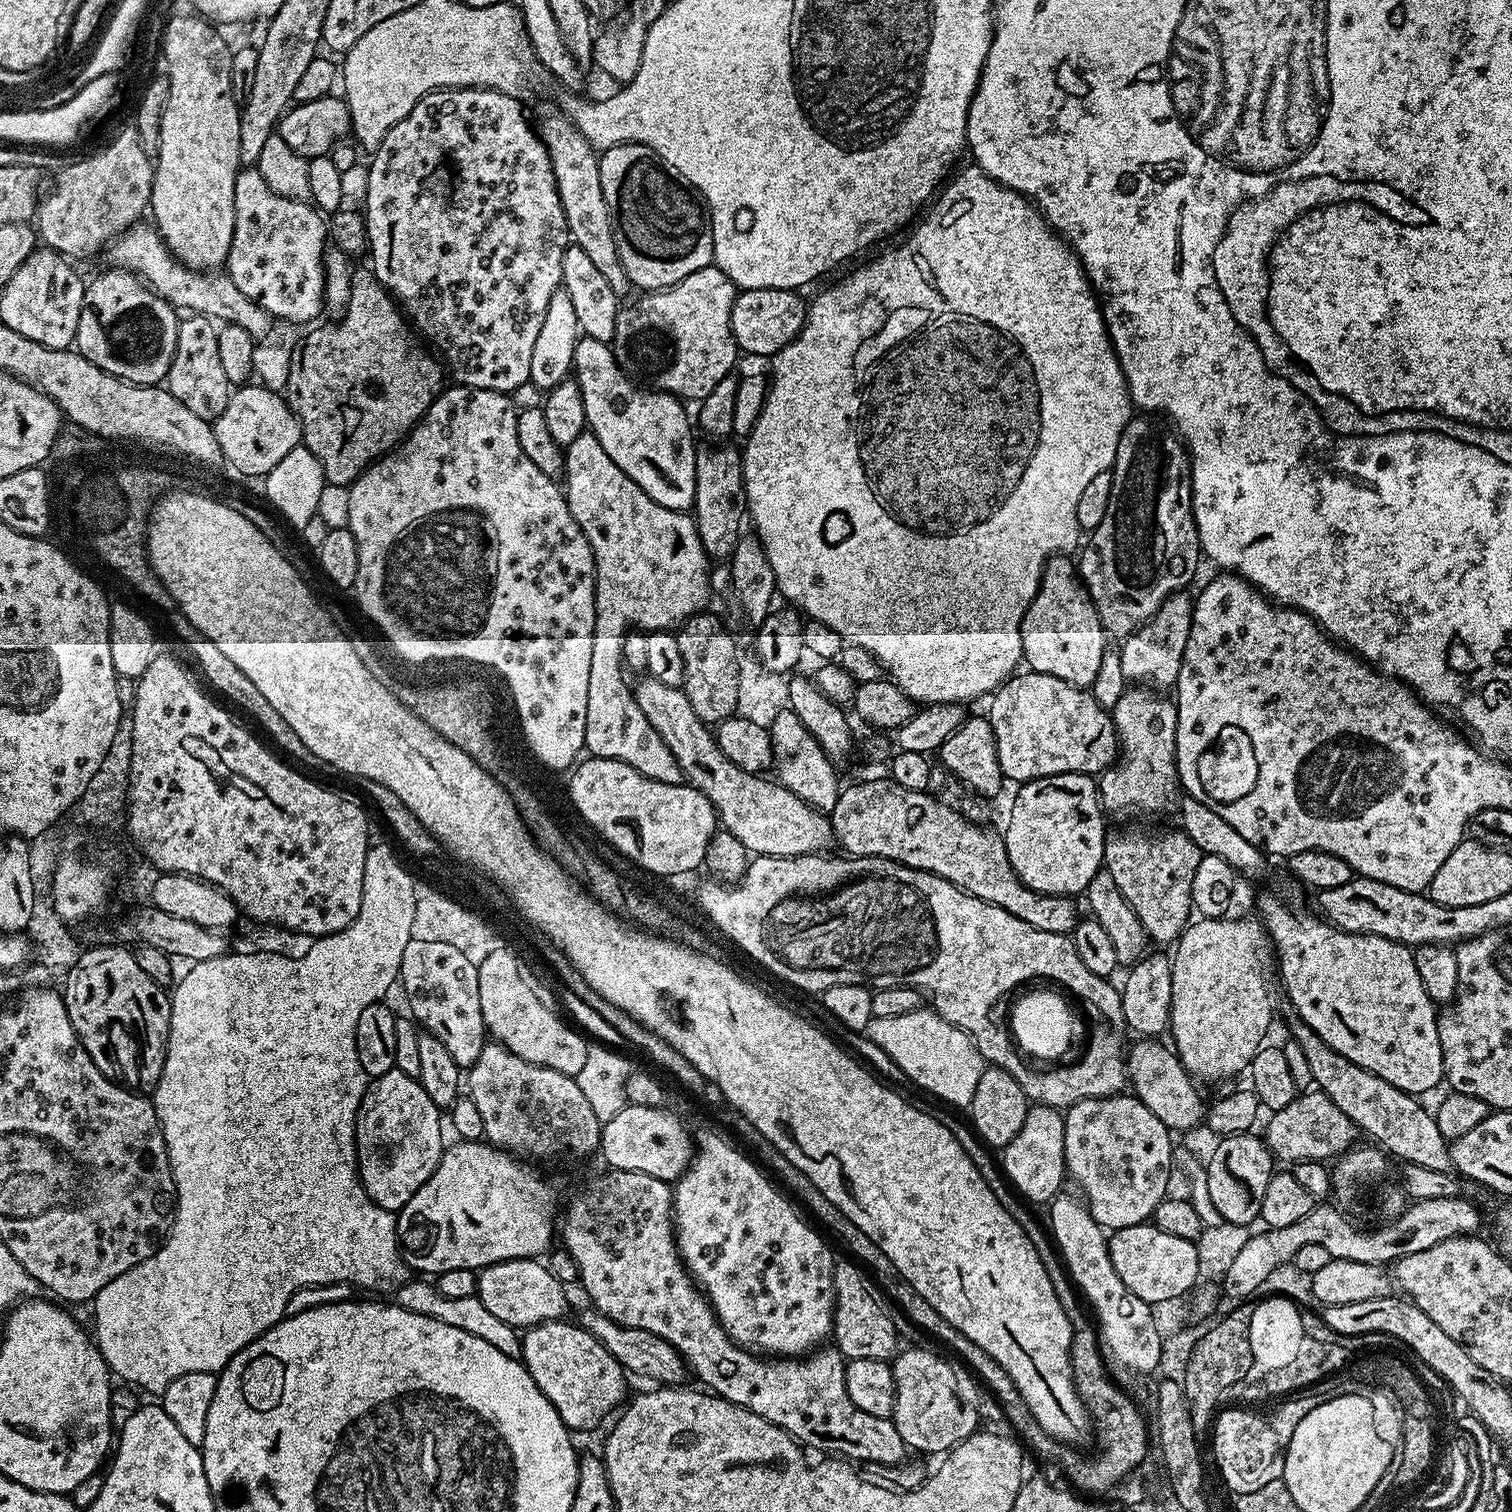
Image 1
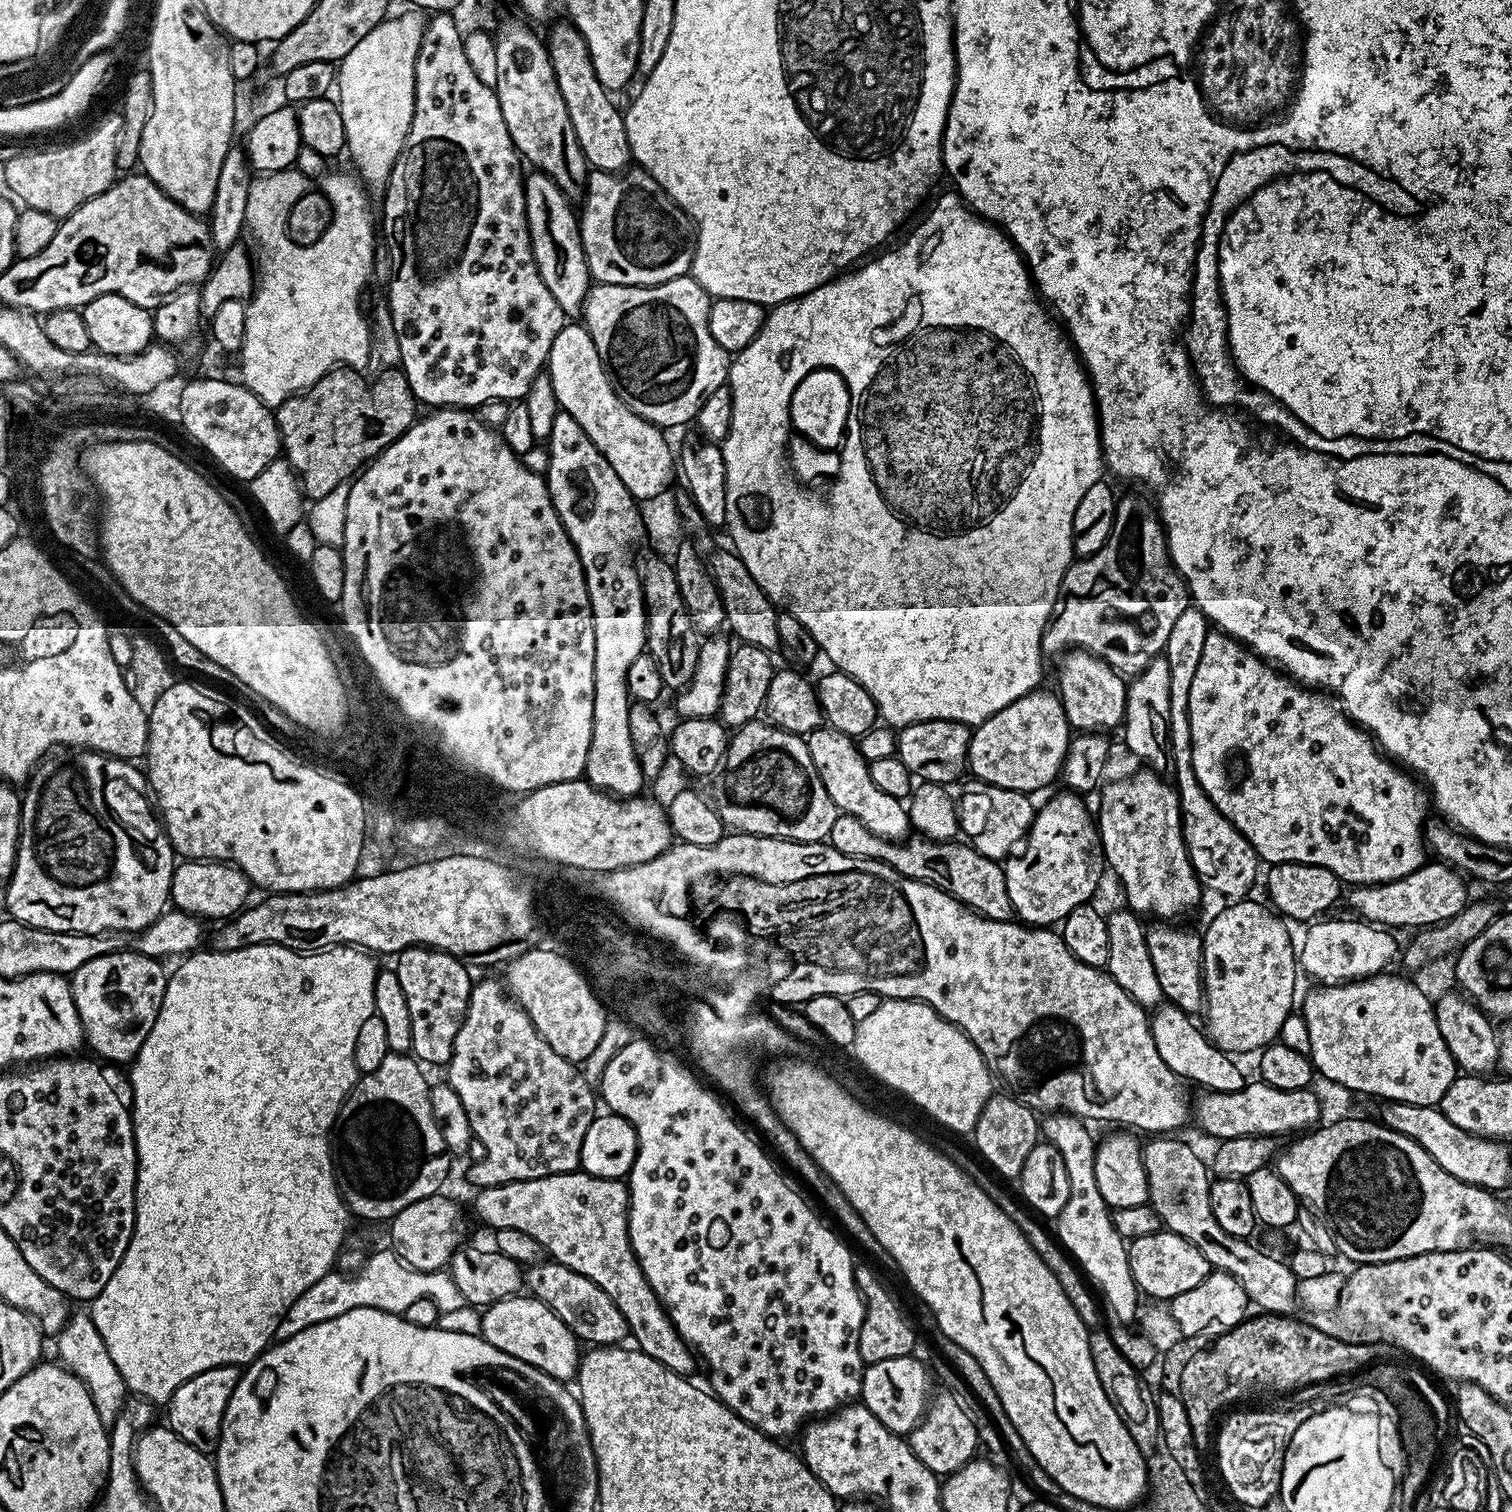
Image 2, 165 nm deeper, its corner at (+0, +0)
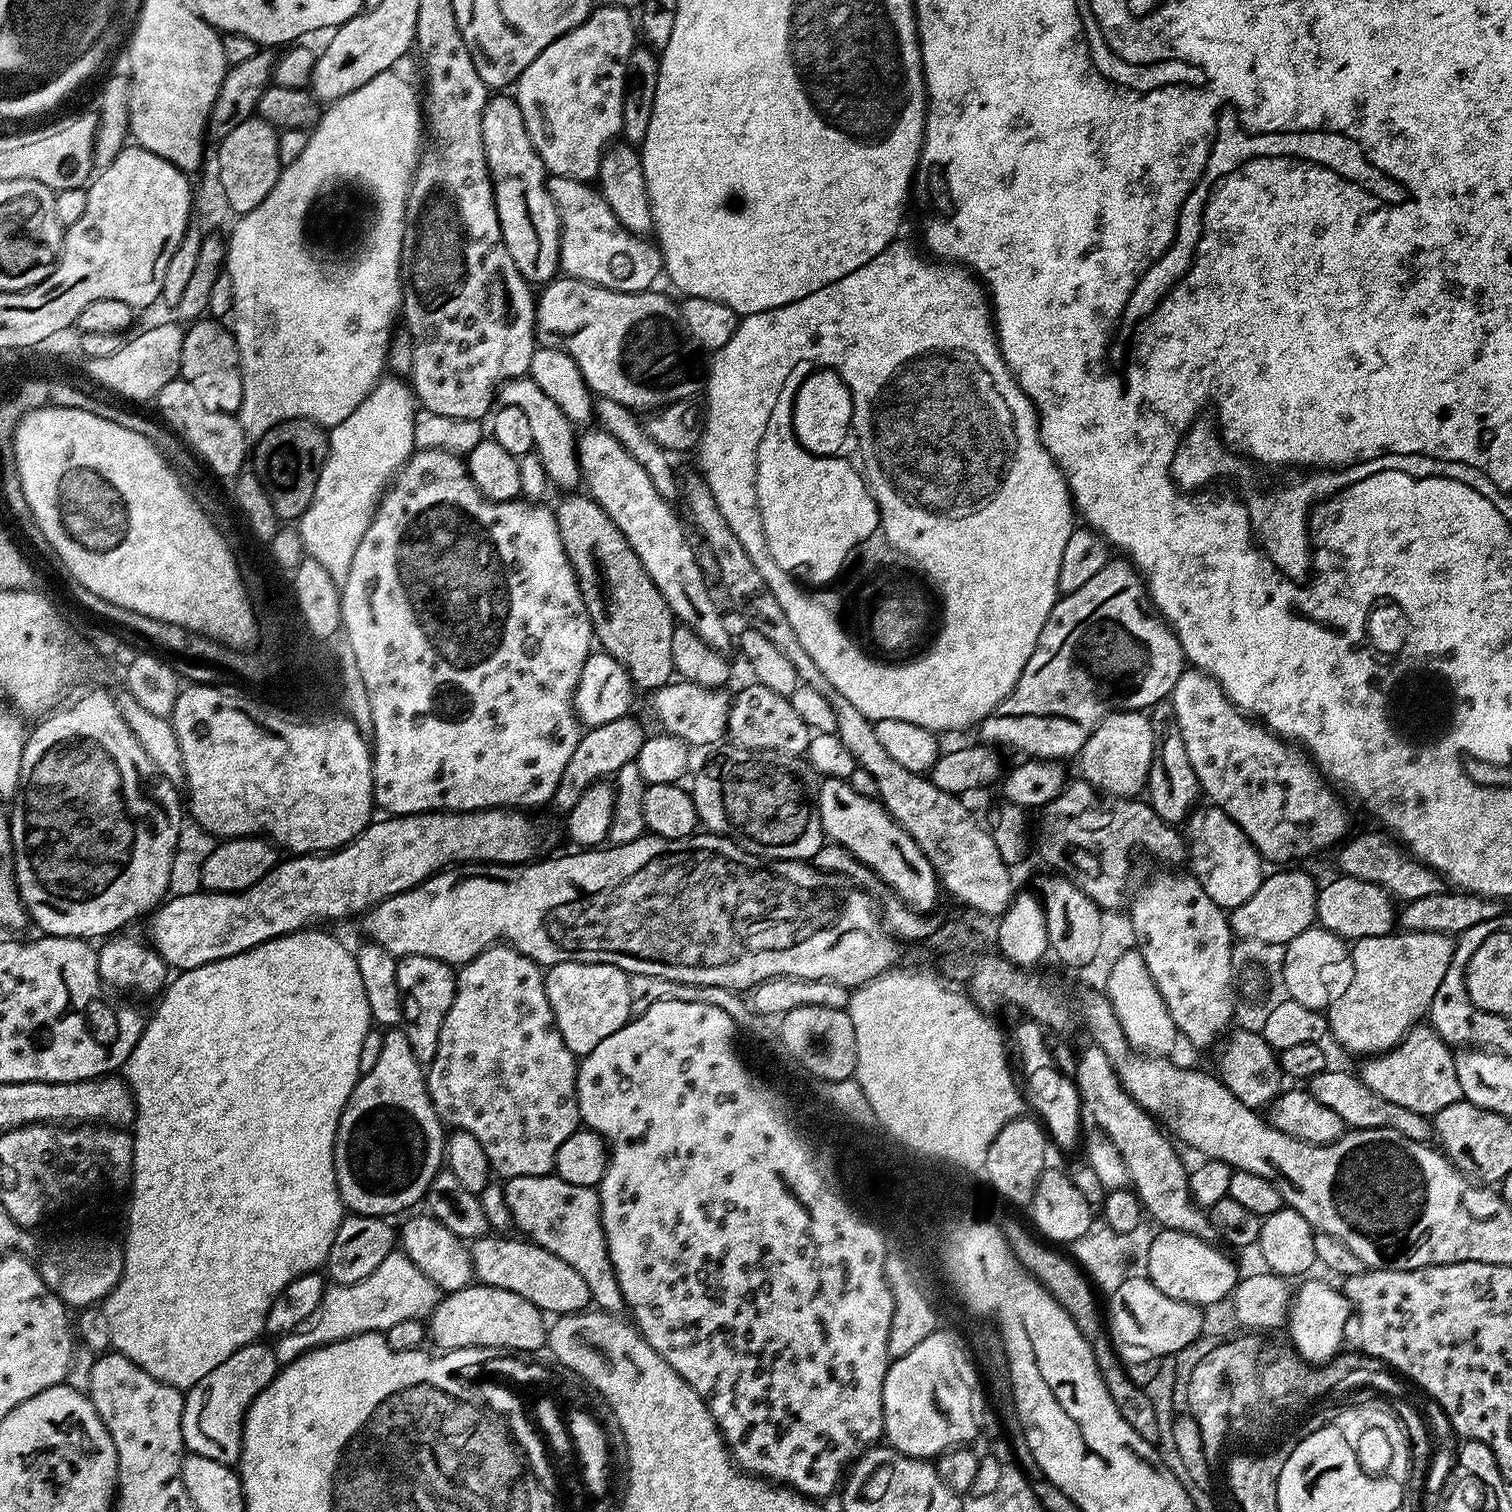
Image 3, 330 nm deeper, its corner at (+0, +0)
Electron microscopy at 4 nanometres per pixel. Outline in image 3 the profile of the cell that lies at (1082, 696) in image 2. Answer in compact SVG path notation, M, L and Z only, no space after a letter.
M1143 711L1112 712L1094 729L1086 746L1080 751L1079 775L1101 793L1110 796L1139 797L1145 791L1148 782L1155 741L1152 721Z

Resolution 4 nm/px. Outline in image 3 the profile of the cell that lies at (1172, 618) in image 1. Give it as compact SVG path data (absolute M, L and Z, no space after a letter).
M1171 699L1160 700L1150 709L1152 733L1156 735L1152 751L1152 765L1148 771L1146 800L1151 804L1158 818L1167 824L1180 826L1187 821L1193 809L1201 799L1202 789L1194 774L1194 766L1190 766L1190 758L1186 758L1186 746L1182 742L1182 734L1176 725L1176 715L1172 709Z

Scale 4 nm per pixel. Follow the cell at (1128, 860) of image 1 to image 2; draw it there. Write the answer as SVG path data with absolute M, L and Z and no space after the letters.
M1152 922L1146 928L1146 946L1150 950L1150 963L1154 965L1154 974L1158 974L1158 986L1162 986L1162 996L1169 1004L1180 1007L1189 1014L1203 1013L1204 980L1203 980L1203 942L1188 928L1175 928L1172 922Z

